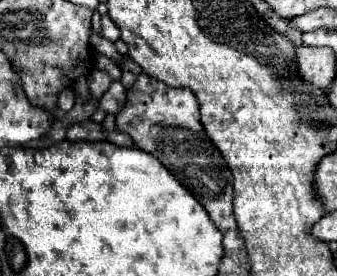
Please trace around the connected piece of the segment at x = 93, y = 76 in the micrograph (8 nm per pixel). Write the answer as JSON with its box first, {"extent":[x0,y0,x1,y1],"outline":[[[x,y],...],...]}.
{"extent":[89,70,111,100],"outline":[[[93,70],[91,74],[89,74],[89,90],[91,90],[91,96],[95,98],[95,100],[99,100],[107,90],[109,90],[109,86],[111,86],[111,76],[105,72],[105,70]]]}

